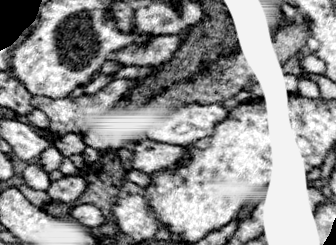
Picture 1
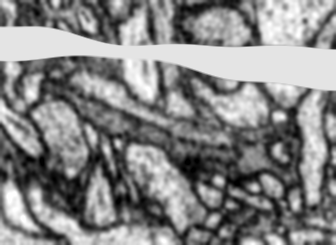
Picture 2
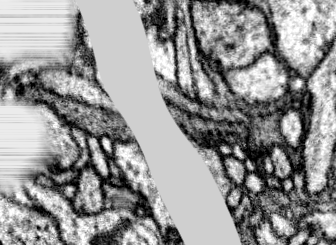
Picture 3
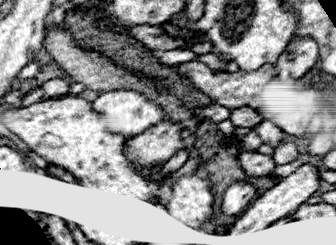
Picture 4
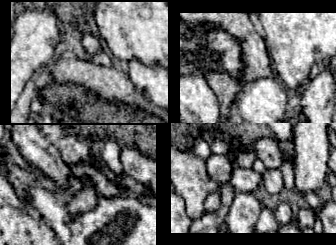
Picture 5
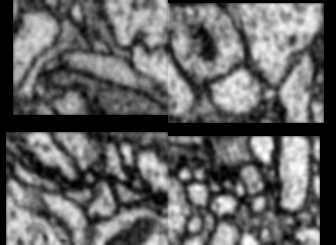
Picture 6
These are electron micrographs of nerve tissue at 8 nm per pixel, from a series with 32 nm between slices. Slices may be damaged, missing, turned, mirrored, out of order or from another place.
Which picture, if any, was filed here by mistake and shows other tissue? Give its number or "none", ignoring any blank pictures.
none

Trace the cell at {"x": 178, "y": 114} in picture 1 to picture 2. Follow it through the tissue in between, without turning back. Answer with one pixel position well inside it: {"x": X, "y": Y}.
{"x": 139, "y": 67}

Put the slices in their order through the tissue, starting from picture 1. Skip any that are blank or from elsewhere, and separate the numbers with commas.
1, 4, 5, 6, 3, 2

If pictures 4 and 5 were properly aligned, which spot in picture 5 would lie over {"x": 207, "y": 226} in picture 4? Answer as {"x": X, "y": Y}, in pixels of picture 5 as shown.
{"x": 292, "y": 109}

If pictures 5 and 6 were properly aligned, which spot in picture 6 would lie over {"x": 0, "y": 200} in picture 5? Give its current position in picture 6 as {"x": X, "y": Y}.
{"x": 17, "y": 207}

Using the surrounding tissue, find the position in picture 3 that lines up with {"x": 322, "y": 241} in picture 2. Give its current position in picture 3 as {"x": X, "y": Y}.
{"x": 327, "y": 225}

